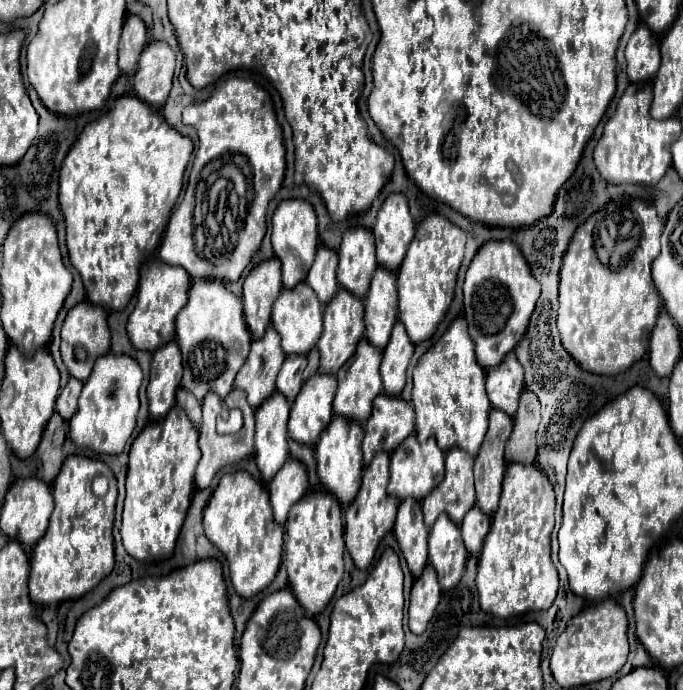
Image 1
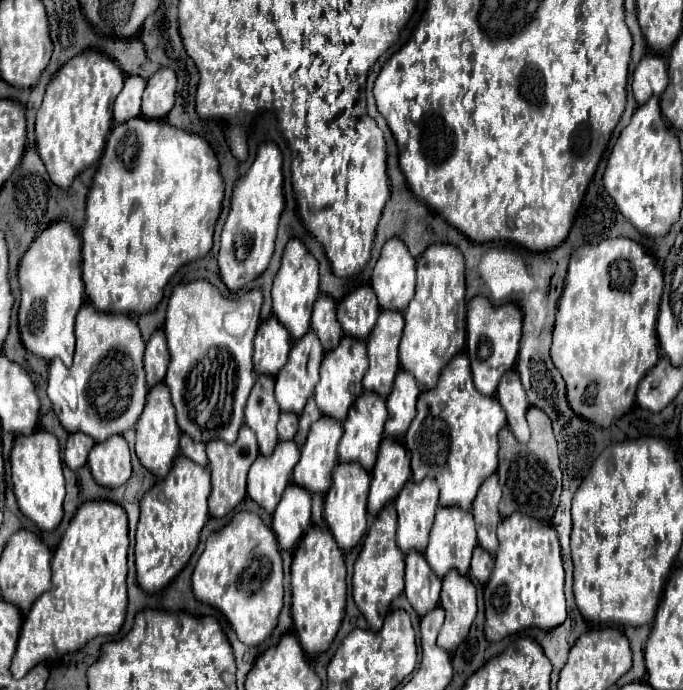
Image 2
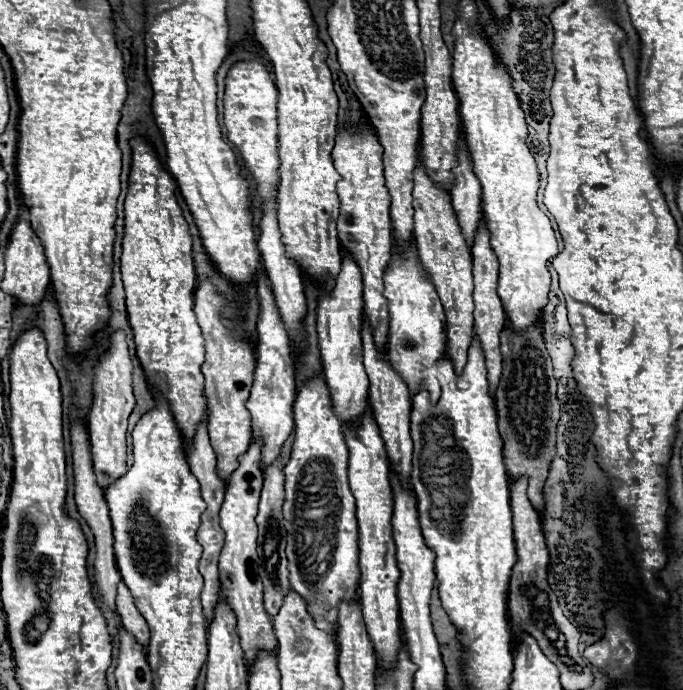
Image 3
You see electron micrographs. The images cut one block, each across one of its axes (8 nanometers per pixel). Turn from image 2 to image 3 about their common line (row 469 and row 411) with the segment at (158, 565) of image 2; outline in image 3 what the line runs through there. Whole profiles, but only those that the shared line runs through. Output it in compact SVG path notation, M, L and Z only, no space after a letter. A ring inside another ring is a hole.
M132 138L132 172L128 196L124 202L124 242L122 242L122 282L126 290L126 308L128 320L134 332L136 354L144 368L144 376L152 390L160 392L176 418L182 436L190 440L196 432L196 426L206 418L206 398L204 398L204 378L200 366L204 362L204 338L194 314L194 288L196 272L192 262L192 236L188 232L188 222L182 216L182 208L176 200L176 182L162 168L154 150L142 140Z

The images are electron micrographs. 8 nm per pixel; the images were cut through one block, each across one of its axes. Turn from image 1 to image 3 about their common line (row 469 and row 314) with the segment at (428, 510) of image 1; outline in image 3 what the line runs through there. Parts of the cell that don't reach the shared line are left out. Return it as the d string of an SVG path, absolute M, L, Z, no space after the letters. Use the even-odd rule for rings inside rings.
M418 148L418 166L414 170L414 242L420 252L422 266L426 268L428 278L434 282L438 296L442 300L442 306L446 310L446 332L448 332L448 344L446 354L454 364L456 372L462 372L466 364L466 354L472 340L472 326L474 326L474 302L472 302L472 256L470 246L462 236L462 230L458 226L450 194L442 190L436 182L430 182L424 166L422 166L422 154Z

